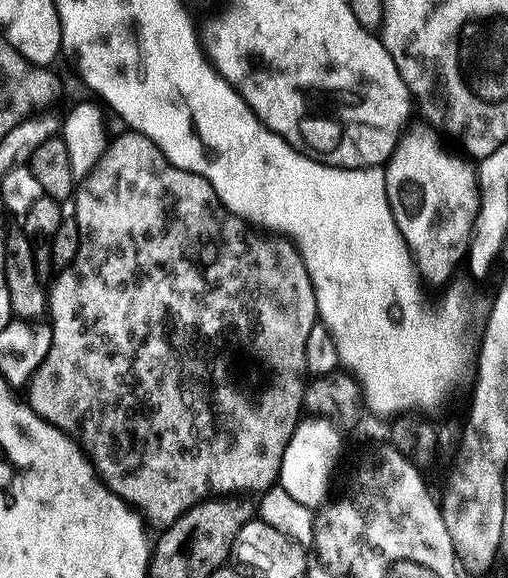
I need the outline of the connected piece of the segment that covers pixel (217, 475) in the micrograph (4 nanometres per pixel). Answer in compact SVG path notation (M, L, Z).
M126 130L123 136L118 136L109 141L107 146L101 152L101 156L90 165L90 169L81 177L80 183L77 185L76 191L72 197L72 202L76 206L76 222L80 226L80 246L76 250L73 260L61 269L62 272L58 277L53 277L54 285L48 288L48 323L52 330L52 338L48 346L48 354L38 363L38 367L30 373L28 379L28 387L25 389L24 396L30 405L30 409L39 416L40 419L48 421L52 426L56 426L60 431L65 432L83 452L86 453L86 459L94 466L94 471L104 481L107 488L114 495L126 501L131 508L137 510L147 521L150 520L154 524L162 524L161 526L169 526L174 520L179 520L183 514L196 504L202 503L203 500L211 498L230 498L235 494L250 494L246 492L261 493L263 490L271 487L277 481L278 471L282 465L284 458L284 450L288 446L288 442L294 433L294 427L298 425L300 413L304 408L304 342L308 342L308 334L312 330L312 326L319 323L318 319L318 303L316 302L316 294L314 287L310 281L308 270L304 266L302 256L299 255L297 249L290 246L282 248L277 252L262 235L259 234L246 221L239 218L234 212L229 212L220 202L220 198L216 194L216 190L212 190L212 186L203 176L195 172L184 170L180 166L173 164L165 154L163 154L158 145L151 142L147 136L142 135L137 130Z

